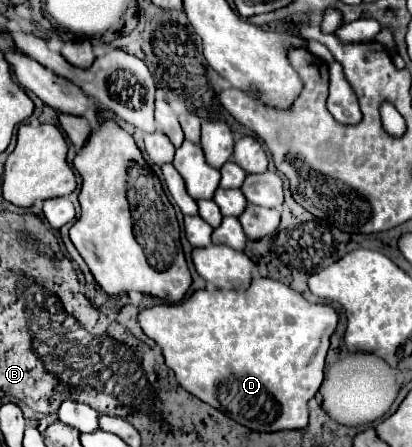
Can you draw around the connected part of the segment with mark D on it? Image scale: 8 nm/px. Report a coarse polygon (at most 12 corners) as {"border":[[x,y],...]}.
{"border":[[284,283],[138,313],[178,383],[304,429],[338,313]]}

